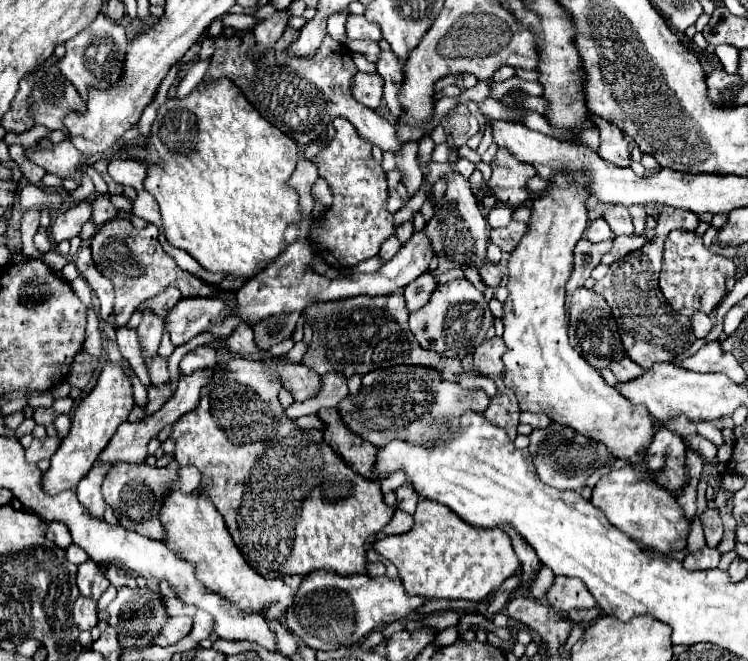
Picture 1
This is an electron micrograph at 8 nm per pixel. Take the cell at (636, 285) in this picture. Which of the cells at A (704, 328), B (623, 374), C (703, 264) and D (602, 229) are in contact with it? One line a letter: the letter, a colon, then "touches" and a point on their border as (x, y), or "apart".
A: touches (691, 328)
B: touches (634, 362)
C: touches (660, 270)
D: apart

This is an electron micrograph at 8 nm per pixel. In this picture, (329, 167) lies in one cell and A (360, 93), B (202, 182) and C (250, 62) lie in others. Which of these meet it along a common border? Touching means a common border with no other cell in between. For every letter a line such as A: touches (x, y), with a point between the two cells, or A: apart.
A: apart
B: touches (308, 230)
C: touches (355, 128)

